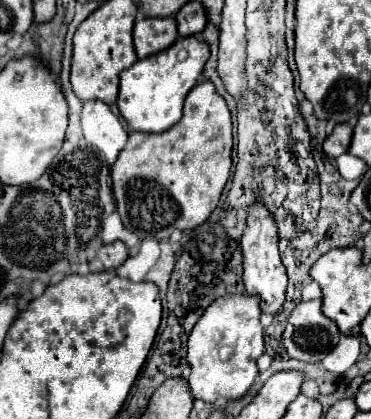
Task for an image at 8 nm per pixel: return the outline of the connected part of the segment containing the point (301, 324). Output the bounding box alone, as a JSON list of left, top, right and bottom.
[282,300,340,362]

